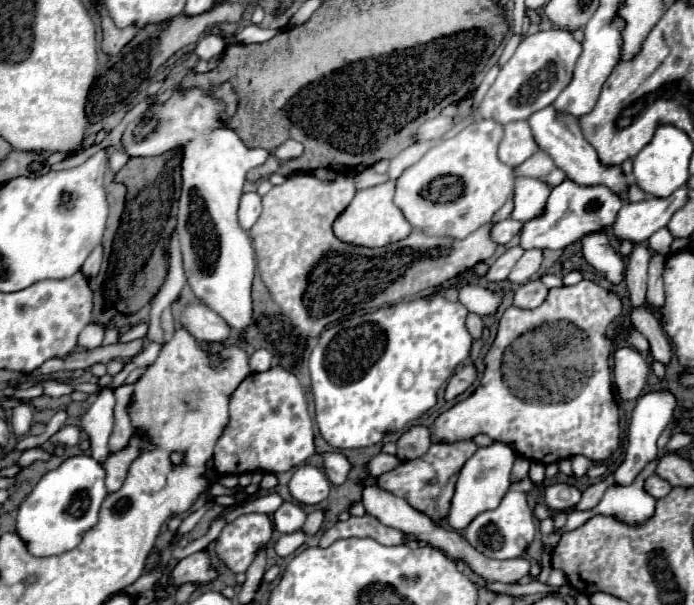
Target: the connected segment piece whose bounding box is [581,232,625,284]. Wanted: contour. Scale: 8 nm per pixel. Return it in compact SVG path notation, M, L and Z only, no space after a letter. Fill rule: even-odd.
M599 232L599 234L587 234L587 238L583 238L581 244L583 244L583 256L587 258L587 262L597 272L603 272L613 284L619 284L623 280L625 262L609 246L607 236L603 232Z

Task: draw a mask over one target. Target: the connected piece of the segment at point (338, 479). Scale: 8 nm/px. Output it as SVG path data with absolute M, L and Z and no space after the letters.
M325 452L323 464L325 464L325 474L333 484L343 484L353 468L353 464L341 452Z

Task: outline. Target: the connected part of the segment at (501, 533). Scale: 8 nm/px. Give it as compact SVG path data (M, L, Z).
M529 478L511 484L509 492L501 500L501 504L495 510L481 512L467 528L465 528L465 540L481 554L489 558L519 558L525 554L527 546L533 542L535 536L535 516L533 510L527 506L525 492L529 492L534 487Z

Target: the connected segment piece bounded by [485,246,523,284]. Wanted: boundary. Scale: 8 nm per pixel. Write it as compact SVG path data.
M515 246L515 248L511 248L511 250L503 252L503 254L489 266L489 270L487 270L487 274L485 274L485 280L487 280L489 284L507 280L507 276L509 276L509 272L511 272L513 264L521 258L521 254L523 254L523 248L519 248L519 246Z

